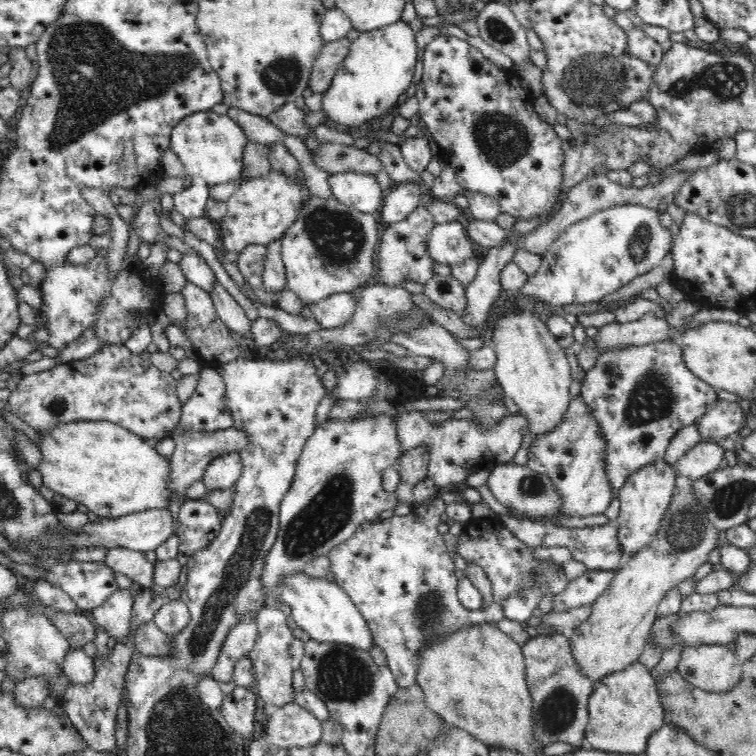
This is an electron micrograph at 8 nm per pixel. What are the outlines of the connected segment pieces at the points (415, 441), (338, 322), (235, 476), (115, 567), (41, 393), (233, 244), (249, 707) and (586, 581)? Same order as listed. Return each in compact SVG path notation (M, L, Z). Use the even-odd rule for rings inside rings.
M418 410L399 412L393 417L402 454L425 444L429 448L427 474L437 488L462 482L470 474L476 474L484 468L494 468L506 464L514 458L520 448L524 435L529 433L529 421L520 413L506 415L494 426L484 427L472 423L470 419L456 419L450 416L443 422L434 425L426 413Z
M339 293L310 306L311 313L322 328L340 328L354 316L357 299L350 293Z
M223 452L207 466L203 482L207 494L214 490L226 490L236 484L243 471L242 457L238 452Z
M115 547L108 549L106 554L106 566L116 574L122 574L140 587L150 588L154 582L155 564L149 562L144 552Z
M125 344L101 345L88 358L72 360L50 370L23 376L8 398L11 412L39 433L49 431L59 422L110 421L152 443L170 437L177 429L182 407L183 402L177 395L177 380L170 372L156 368L150 360L143 360L139 354L132 354Z
M272 169L261 177L242 180L227 200L227 213L219 222L220 242L225 252L240 253L246 246L266 245L281 240L311 195L305 175L290 177Z
M236 686L224 697L221 714L237 736L253 738L256 716L256 694L243 686Z
M588 570L570 582L564 592L553 598L554 611L564 612L584 604L594 604L596 599L617 576L617 570Z

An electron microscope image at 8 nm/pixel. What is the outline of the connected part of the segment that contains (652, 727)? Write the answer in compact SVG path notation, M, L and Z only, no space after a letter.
M638 661L628 668L608 674L593 688L588 700L589 721L586 726L586 740L593 750L608 753L640 754L645 752L650 735L665 723L657 682L650 670Z

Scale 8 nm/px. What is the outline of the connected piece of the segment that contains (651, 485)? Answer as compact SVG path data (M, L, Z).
M660 460L640 468L632 476L628 476L626 484L618 492L617 498L621 505L620 514L616 520L619 524L618 541L627 559L655 542L675 494L677 475L674 465Z

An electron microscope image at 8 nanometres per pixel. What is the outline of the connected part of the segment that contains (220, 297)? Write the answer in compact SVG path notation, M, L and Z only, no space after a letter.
M214 280L214 290L210 294L220 320L231 332L236 332L236 334L250 339L252 337L252 333L250 333L252 321L248 319L242 306L228 294L217 280Z

